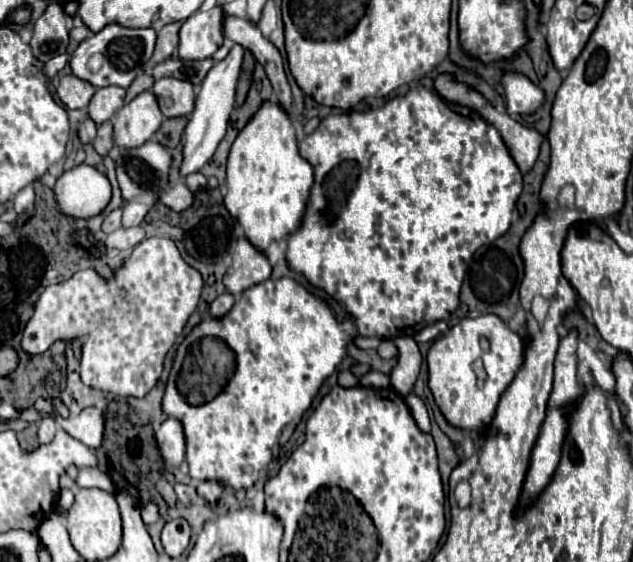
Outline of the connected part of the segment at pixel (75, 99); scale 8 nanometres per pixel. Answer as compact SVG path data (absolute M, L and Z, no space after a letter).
M68 74L68 76L60 78L60 86L56 92L68 108L86 108L90 98L94 96L96 88L90 86L90 82L82 80L74 74Z

